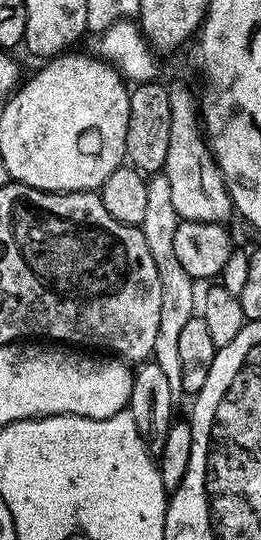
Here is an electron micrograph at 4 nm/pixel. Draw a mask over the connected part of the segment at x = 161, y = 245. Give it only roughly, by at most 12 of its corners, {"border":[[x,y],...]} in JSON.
{"border":[[170,183],[147,184],[142,228],[162,283],[154,361],[182,383],[178,338],[198,289],[174,256],[178,218]]}

